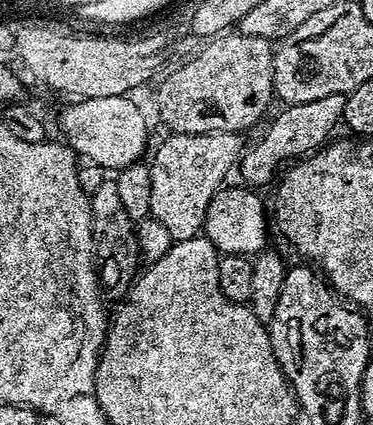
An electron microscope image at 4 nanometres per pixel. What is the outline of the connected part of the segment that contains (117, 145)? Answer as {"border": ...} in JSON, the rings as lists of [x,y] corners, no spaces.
{"border":[[[131,95],[110,98],[77,99],[68,102],[60,112],[60,124],[64,127],[63,139],[77,157],[93,160],[100,168],[119,170],[137,163],[148,144],[148,124],[144,112],[132,101]]]}

